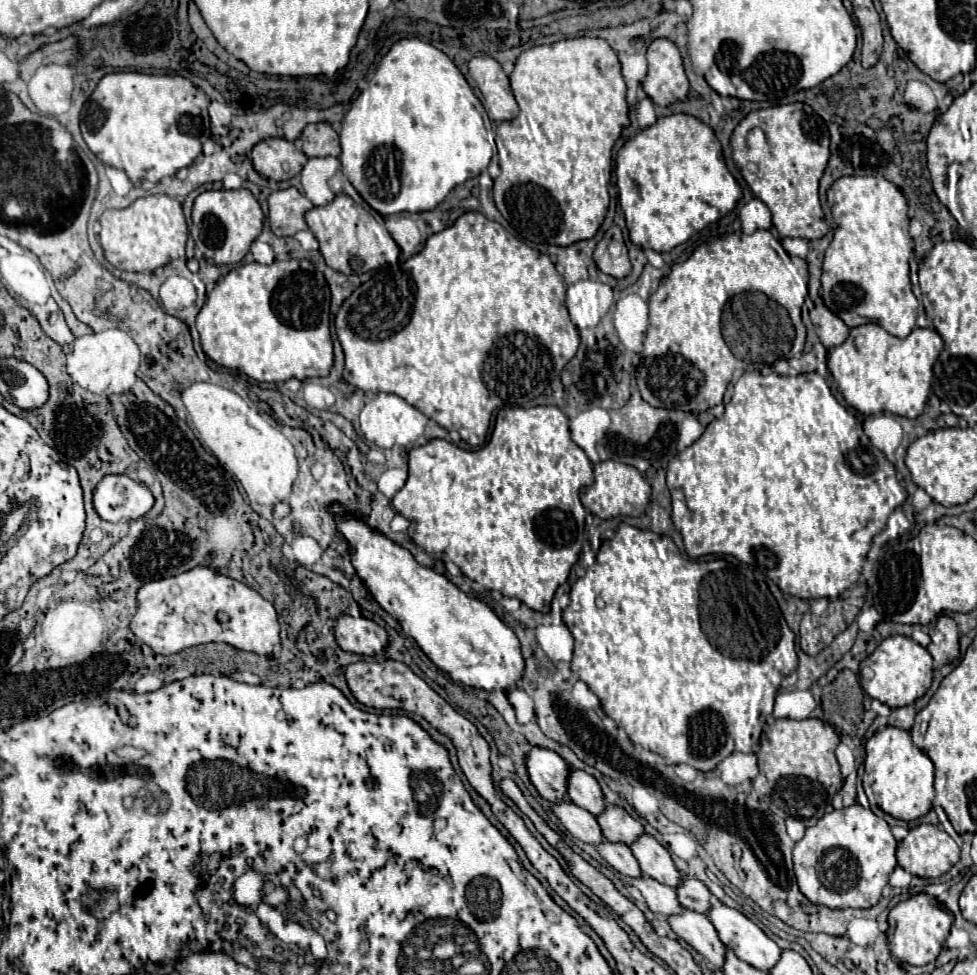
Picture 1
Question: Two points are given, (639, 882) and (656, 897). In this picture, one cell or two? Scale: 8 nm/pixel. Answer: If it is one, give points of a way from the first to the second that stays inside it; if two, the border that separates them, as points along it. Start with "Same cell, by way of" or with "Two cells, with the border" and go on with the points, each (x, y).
Same cell, by way of (647, 891)

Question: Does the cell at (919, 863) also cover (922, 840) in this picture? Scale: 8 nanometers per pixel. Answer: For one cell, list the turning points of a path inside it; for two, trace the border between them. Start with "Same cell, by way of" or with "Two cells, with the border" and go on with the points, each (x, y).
Same cell, by way of (921, 852)

